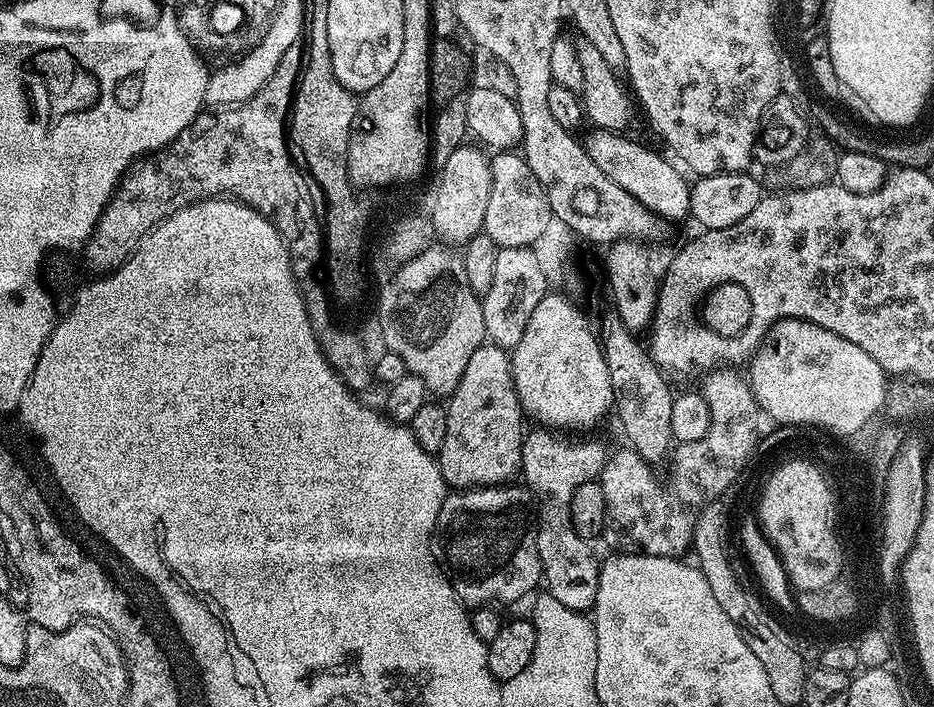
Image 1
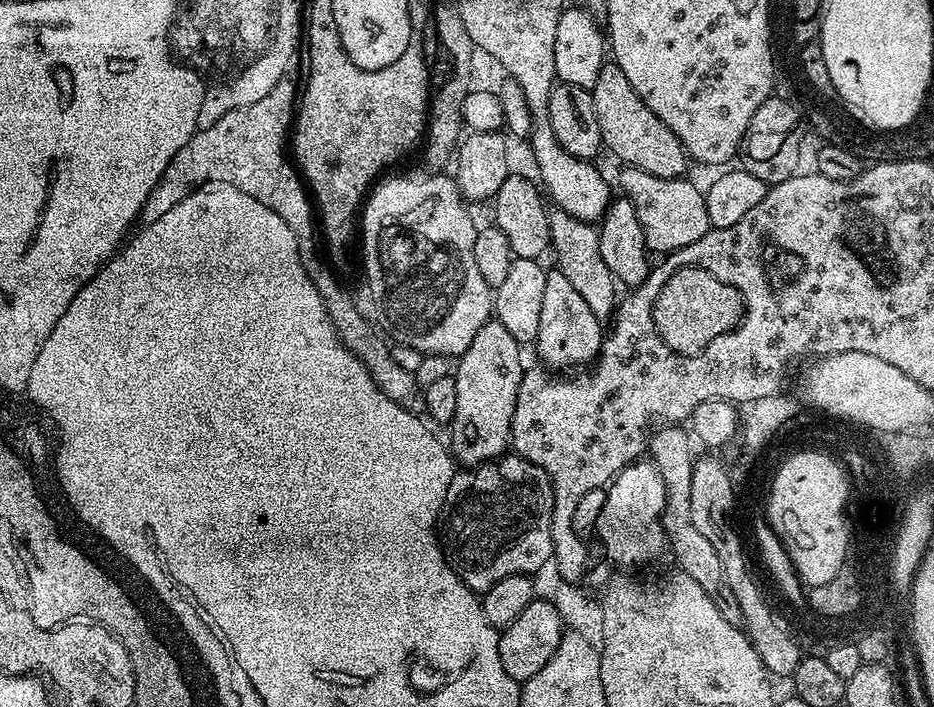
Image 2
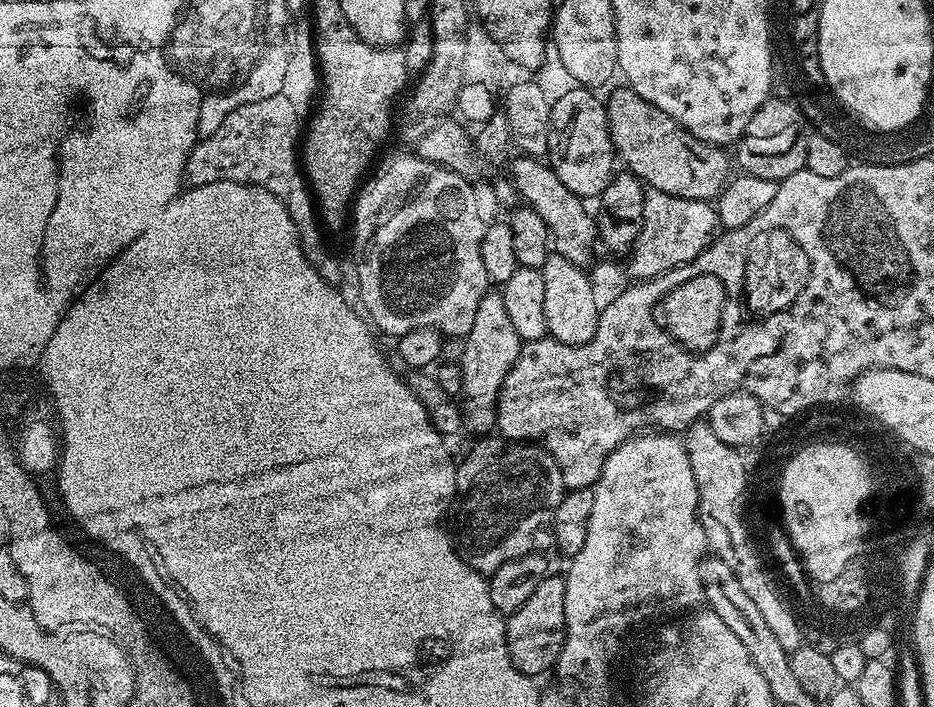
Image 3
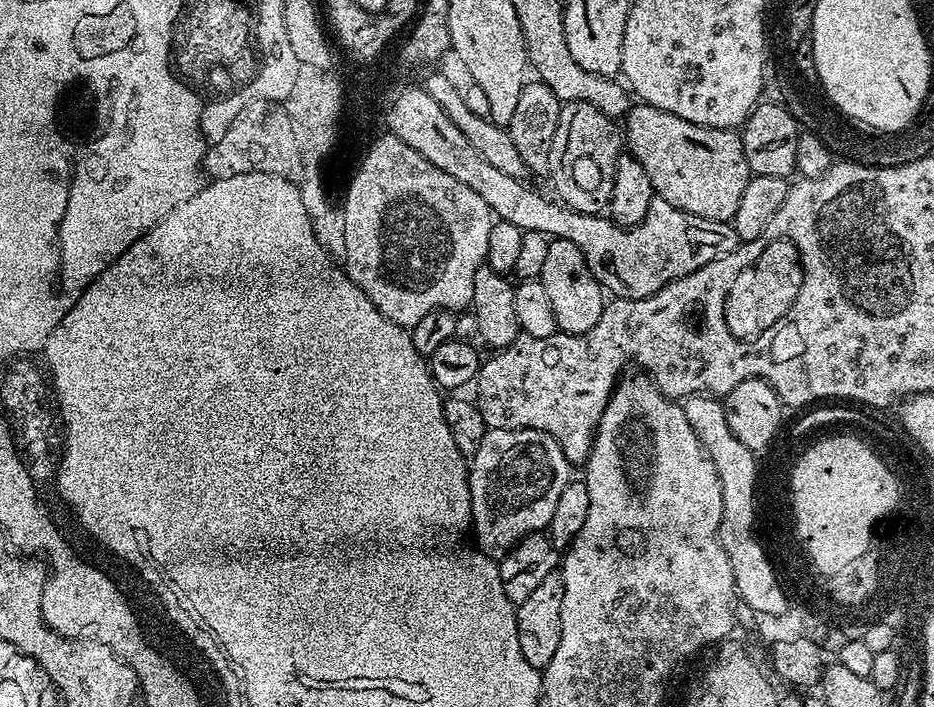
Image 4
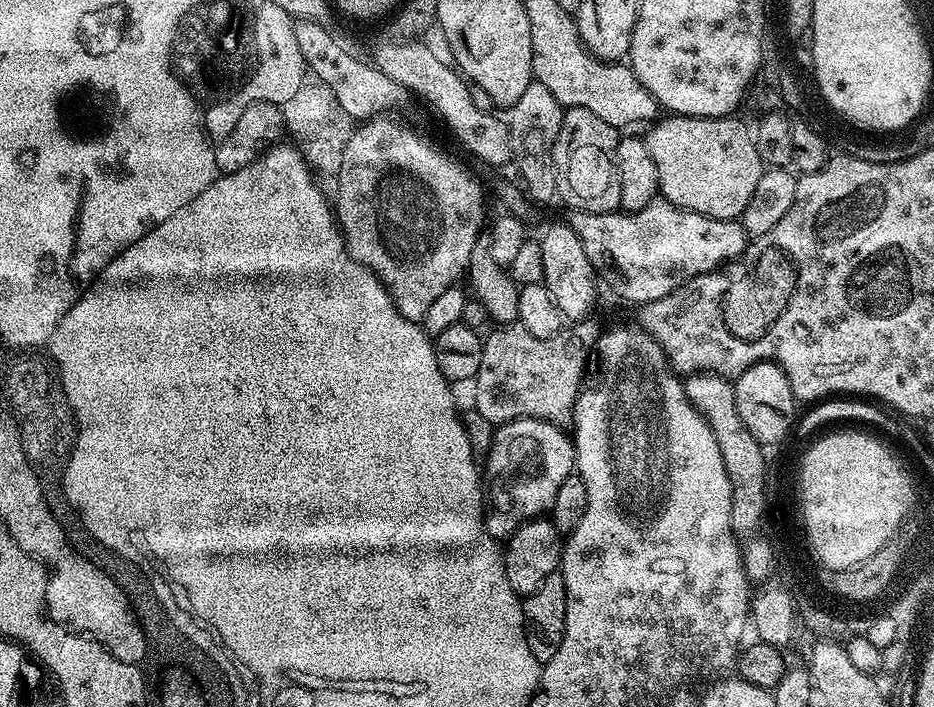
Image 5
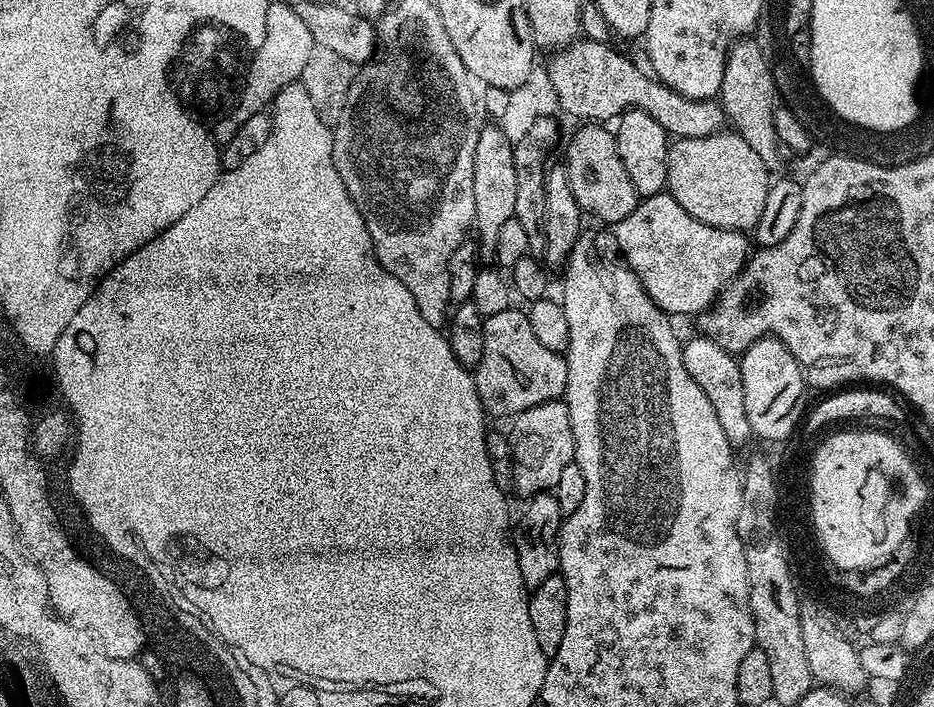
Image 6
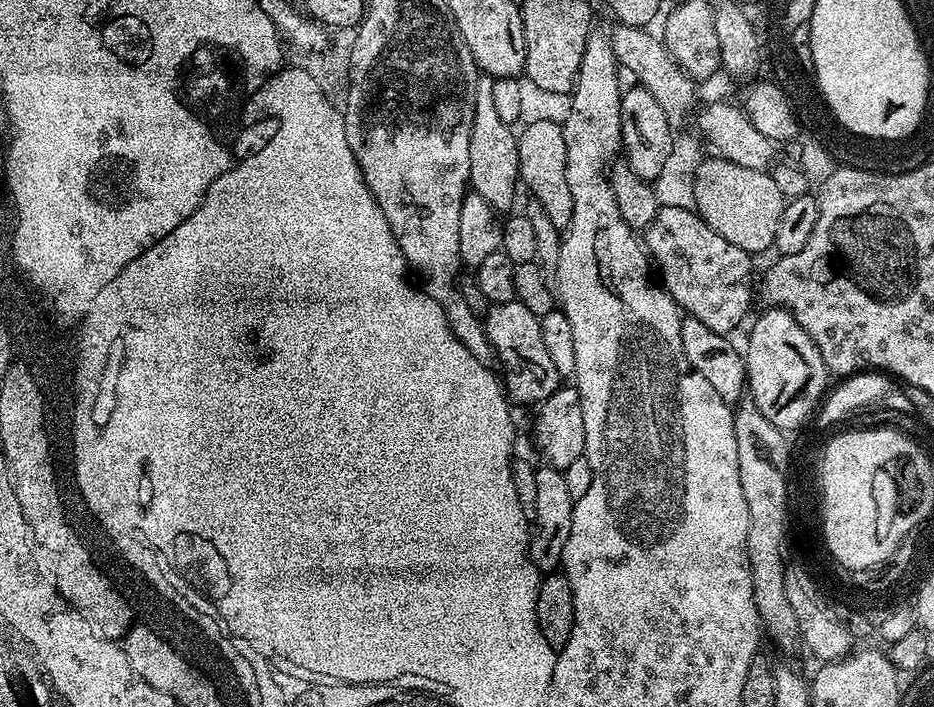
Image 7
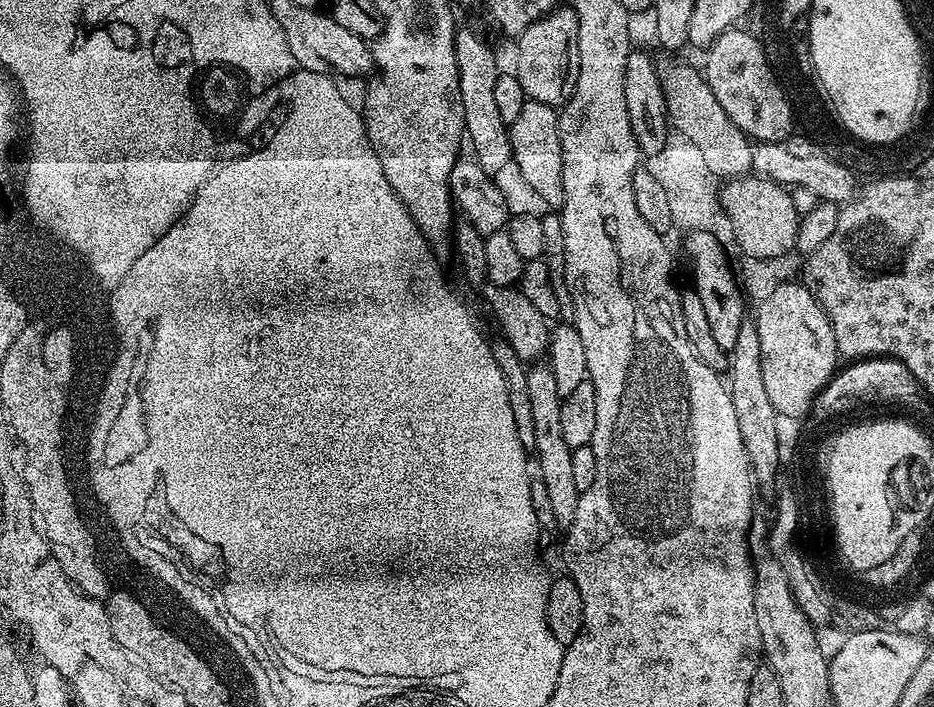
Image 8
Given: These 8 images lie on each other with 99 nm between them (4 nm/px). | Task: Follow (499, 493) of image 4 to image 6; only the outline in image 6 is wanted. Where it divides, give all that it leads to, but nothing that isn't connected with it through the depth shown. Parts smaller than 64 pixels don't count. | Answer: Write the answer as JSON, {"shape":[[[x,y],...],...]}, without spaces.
{"shape":[[[563,399],[542,402],[542,406],[530,406],[514,418],[516,424],[510,431],[512,442],[512,483],[513,489],[531,498],[538,492],[555,489],[558,477],[566,465],[576,459],[574,430],[570,426],[570,410]]]}

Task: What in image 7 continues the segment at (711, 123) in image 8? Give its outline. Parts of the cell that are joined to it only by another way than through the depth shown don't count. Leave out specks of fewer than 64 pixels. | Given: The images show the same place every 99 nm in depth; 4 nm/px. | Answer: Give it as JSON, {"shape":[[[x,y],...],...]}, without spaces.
{"shape":[[[619,22],[613,23],[613,25],[610,39],[617,64],[627,75],[629,72],[636,79],[633,81],[639,87],[650,90],[650,94],[654,94],[654,98],[658,98],[658,106],[662,106],[662,110],[668,116],[668,121],[673,126],[680,126],[684,116],[691,114],[692,107],[694,107],[693,112],[697,107],[697,81],[693,80],[690,74],[686,74],[686,70],[682,70],[682,66],[678,66],[678,62],[670,54],[670,50],[657,33],[655,36],[648,28],[626,26]]]}

